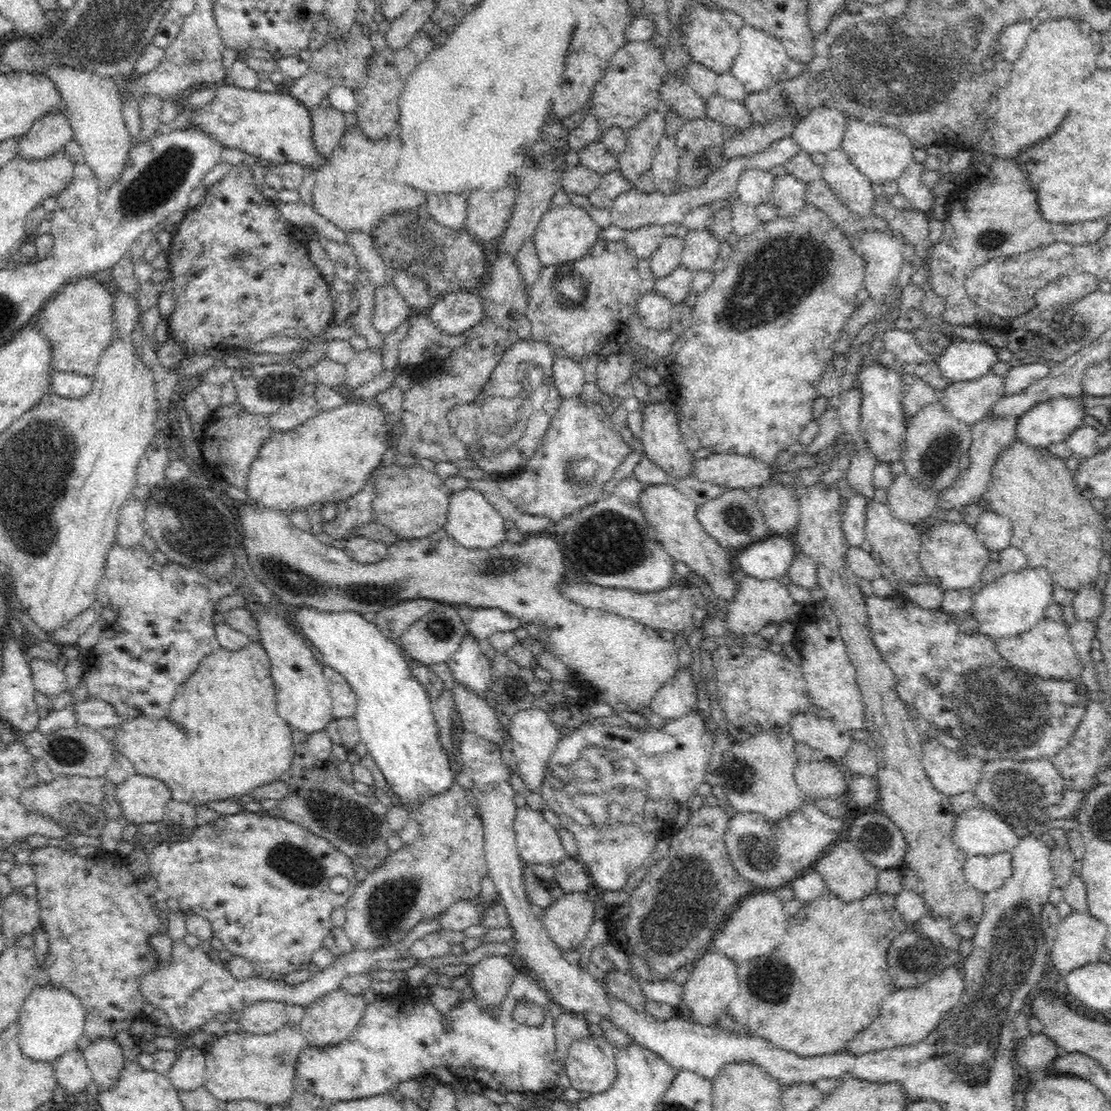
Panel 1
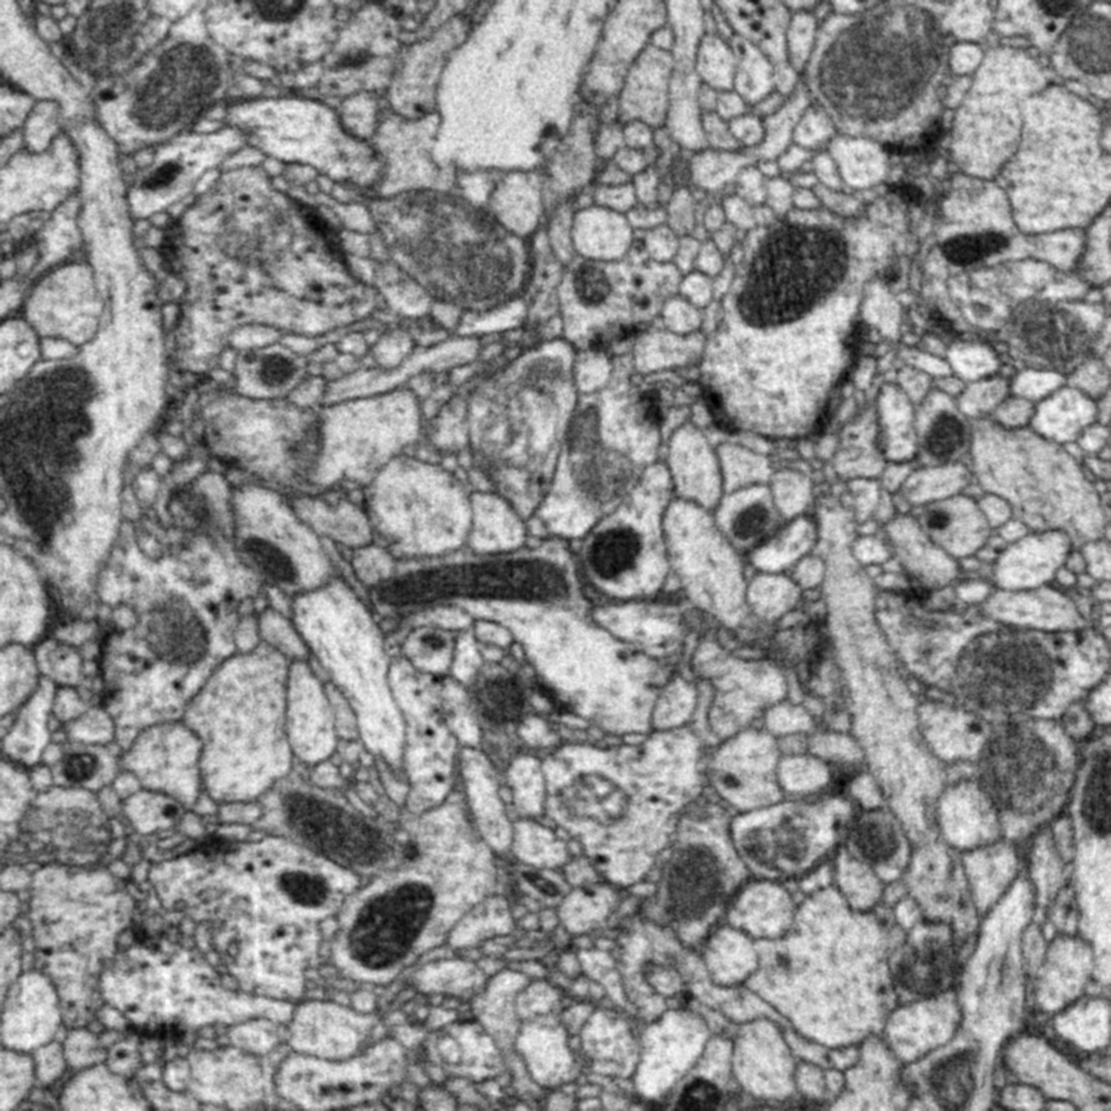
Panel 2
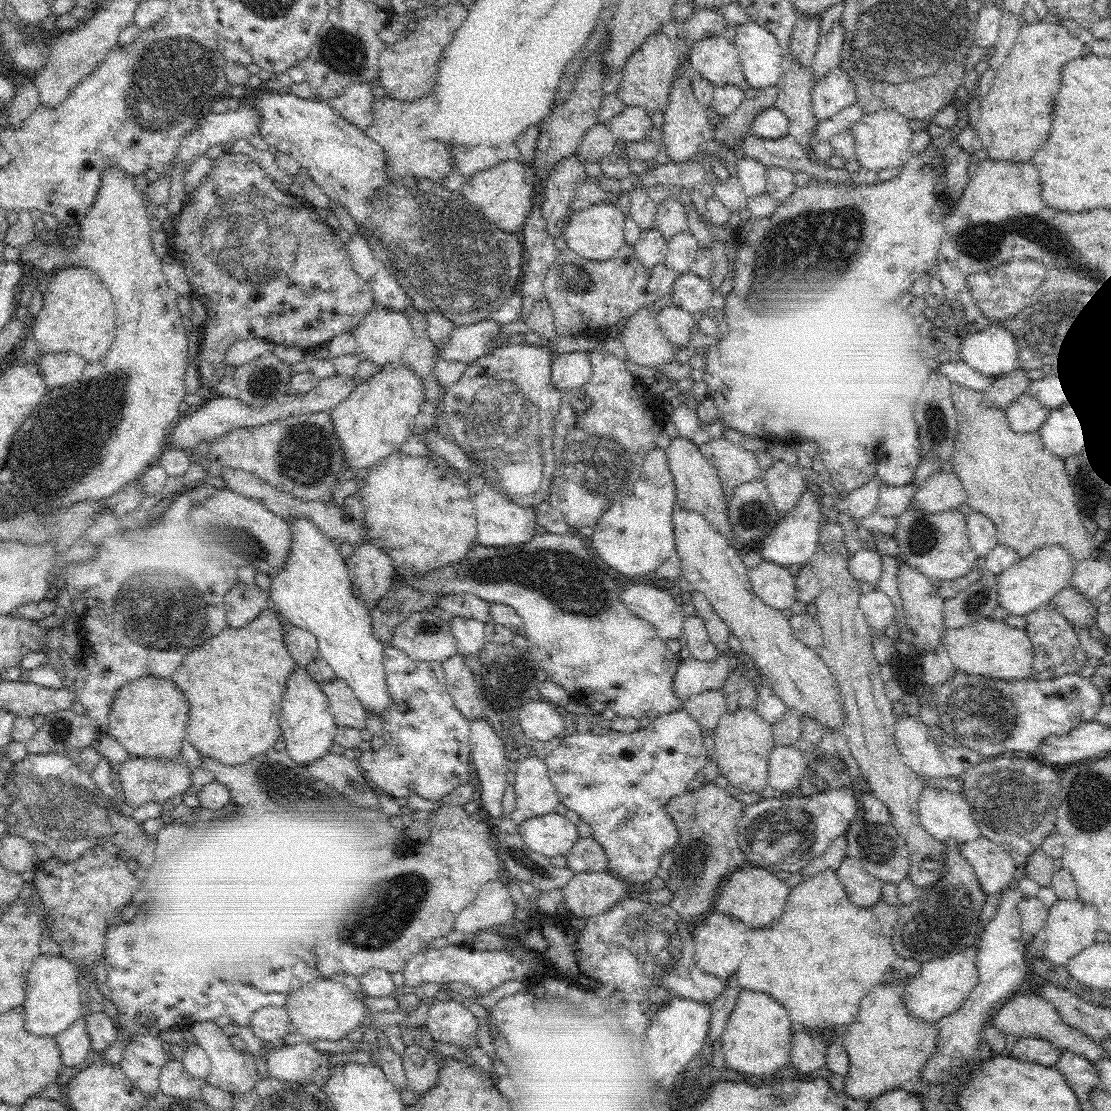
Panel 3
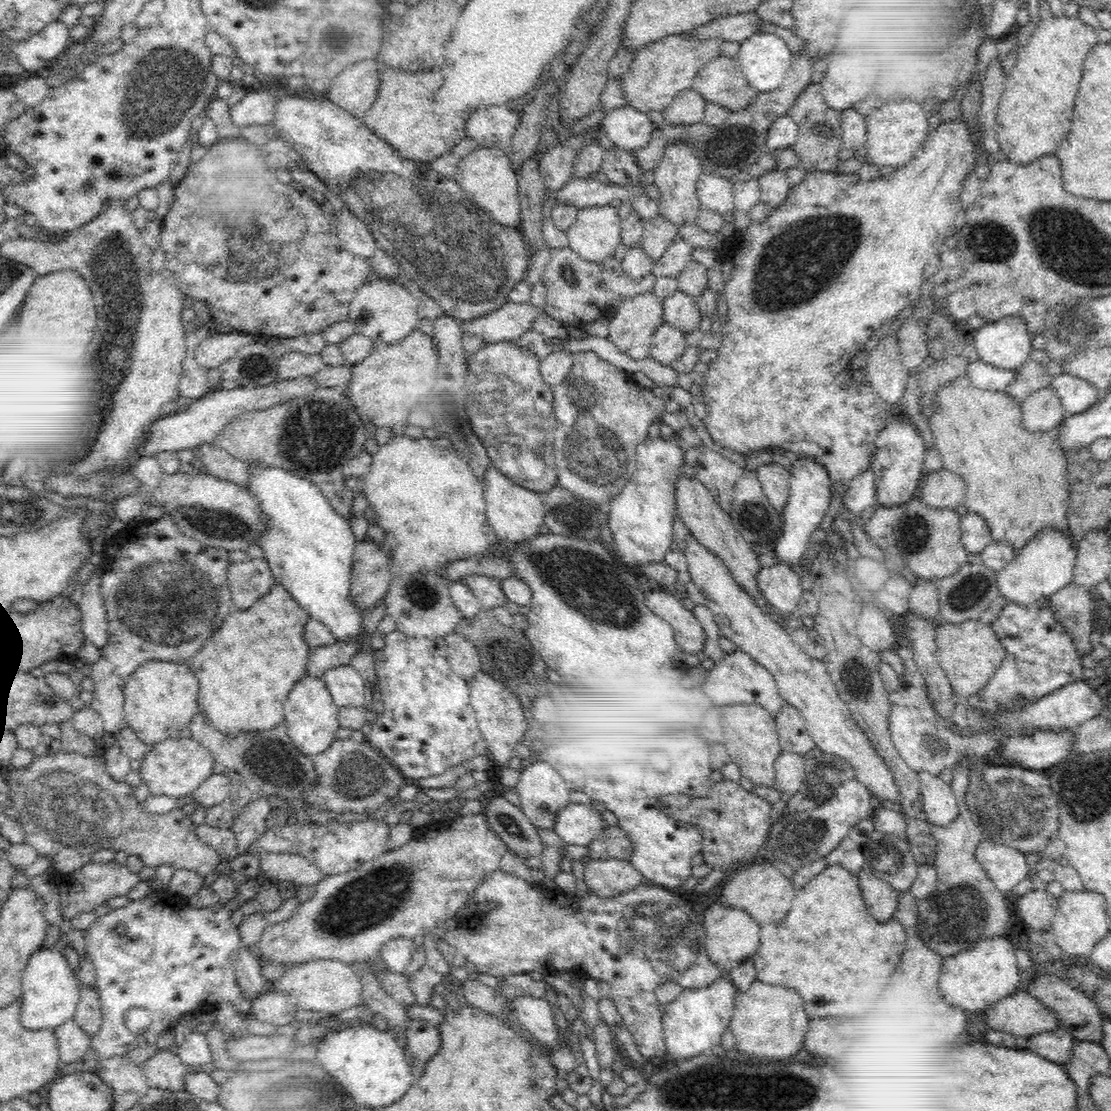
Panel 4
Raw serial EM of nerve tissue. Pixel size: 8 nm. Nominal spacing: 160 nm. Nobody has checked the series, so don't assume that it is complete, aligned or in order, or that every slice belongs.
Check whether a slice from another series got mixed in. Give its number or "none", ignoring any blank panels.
none

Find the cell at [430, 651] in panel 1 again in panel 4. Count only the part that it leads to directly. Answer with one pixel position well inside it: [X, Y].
[433, 506]

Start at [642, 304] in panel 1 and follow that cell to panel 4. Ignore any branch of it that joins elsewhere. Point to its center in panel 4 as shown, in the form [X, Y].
[668, 344]

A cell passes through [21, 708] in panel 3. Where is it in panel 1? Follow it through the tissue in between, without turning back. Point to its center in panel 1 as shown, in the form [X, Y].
[94, 713]

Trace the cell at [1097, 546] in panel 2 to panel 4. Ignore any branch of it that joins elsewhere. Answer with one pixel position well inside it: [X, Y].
[1094, 562]

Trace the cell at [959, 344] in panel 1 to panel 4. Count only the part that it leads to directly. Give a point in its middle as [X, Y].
[1006, 344]

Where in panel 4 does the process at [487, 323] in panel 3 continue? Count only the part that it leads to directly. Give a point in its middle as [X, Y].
[507, 324]

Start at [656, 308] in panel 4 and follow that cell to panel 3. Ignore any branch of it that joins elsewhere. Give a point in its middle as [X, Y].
[642, 342]

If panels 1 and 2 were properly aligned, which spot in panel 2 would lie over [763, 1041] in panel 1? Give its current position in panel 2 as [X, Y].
[778, 1028]

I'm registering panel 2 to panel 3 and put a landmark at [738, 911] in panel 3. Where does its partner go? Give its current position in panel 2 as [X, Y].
[745, 914]

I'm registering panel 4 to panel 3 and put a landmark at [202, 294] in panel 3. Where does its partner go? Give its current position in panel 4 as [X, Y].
[194, 294]

